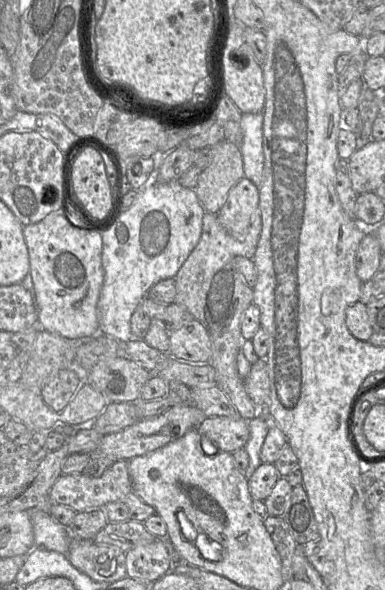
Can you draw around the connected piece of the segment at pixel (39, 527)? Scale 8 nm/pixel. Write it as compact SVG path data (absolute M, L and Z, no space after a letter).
M44 509L31 511L35 547L68 554L70 537L66 527L56 522Z

